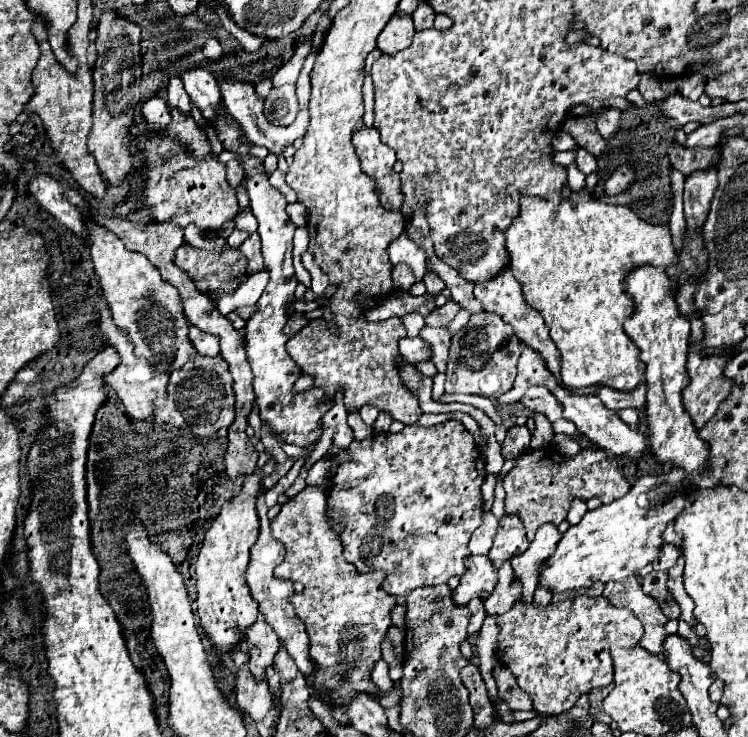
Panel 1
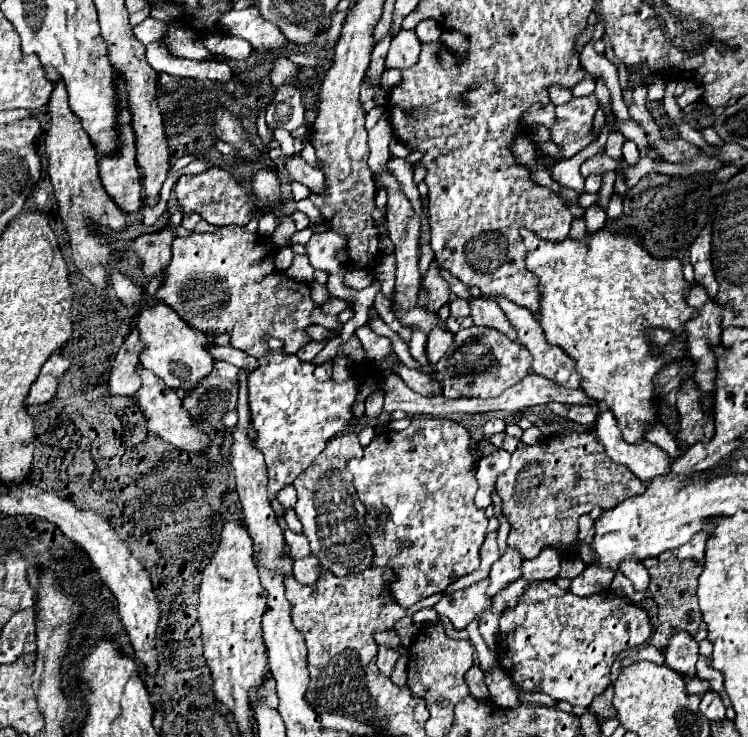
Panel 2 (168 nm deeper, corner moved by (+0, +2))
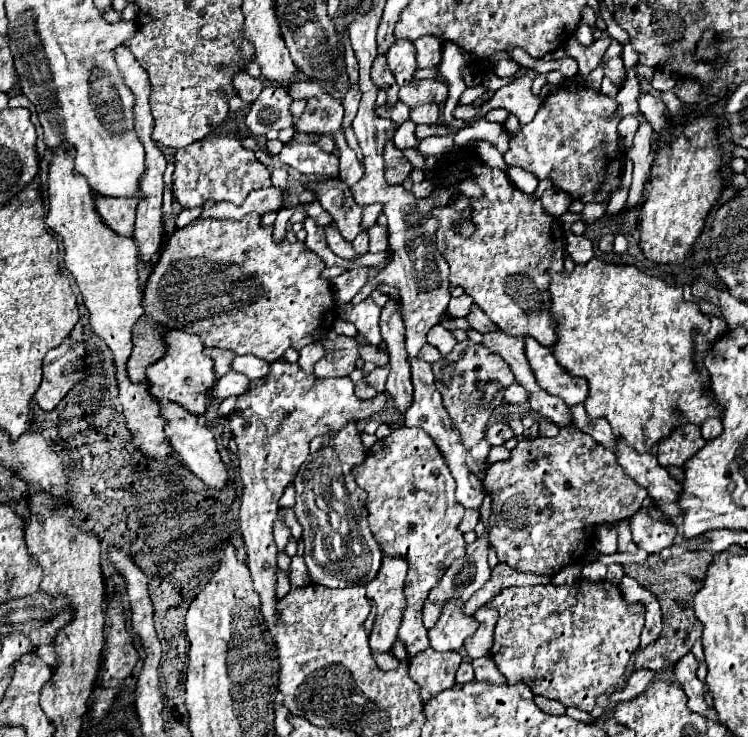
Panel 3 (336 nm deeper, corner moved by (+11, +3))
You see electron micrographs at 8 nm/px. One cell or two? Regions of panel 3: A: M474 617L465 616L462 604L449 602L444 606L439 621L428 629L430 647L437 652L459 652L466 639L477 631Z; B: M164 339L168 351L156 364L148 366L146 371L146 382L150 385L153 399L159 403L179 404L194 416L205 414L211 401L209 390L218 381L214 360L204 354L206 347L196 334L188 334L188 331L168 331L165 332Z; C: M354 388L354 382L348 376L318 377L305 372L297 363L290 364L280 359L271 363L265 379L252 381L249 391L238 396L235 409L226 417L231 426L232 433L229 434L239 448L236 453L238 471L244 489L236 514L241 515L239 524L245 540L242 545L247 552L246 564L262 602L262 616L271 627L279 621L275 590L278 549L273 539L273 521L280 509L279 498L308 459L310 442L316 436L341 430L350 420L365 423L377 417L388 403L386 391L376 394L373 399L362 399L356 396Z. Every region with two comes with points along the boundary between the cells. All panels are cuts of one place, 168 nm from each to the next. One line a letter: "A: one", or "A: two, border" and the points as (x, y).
A: one
B: one
C: one

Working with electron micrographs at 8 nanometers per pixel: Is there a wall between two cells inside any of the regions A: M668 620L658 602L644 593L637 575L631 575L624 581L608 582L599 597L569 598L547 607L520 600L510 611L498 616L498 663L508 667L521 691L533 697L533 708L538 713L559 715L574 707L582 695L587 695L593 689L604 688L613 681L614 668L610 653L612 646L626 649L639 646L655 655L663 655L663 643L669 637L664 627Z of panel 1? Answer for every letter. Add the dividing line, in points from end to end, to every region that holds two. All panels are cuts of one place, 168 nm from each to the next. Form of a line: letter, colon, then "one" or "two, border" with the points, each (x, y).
A: two, border (602, 596), (616, 606), (627, 608), (640, 621), (643, 634), (639, 638), (639, 645)

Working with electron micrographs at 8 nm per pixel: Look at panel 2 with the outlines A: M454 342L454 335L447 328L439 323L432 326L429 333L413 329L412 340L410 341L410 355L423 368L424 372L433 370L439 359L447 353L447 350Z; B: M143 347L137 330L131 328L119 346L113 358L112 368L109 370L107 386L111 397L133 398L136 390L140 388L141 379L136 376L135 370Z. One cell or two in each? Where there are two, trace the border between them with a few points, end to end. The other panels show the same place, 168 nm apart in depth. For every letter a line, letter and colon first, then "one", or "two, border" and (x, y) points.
A: two, border (427, 334), (425, 351), (428, 362), (432, 366)
B: one

